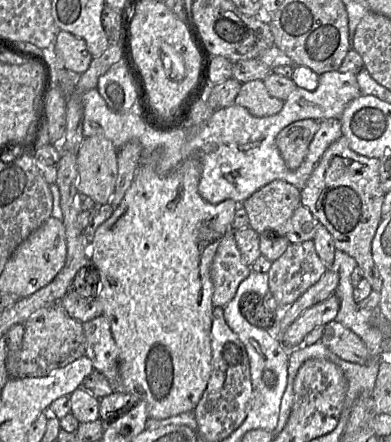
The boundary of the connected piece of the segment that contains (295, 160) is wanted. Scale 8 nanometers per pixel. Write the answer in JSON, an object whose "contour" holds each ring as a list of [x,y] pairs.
{"contour":[[[303,119],[289,124],[279,132],[276,146],[288,169],[296,170],[305,161],[308,147],[318,129],[318,121]]]}

